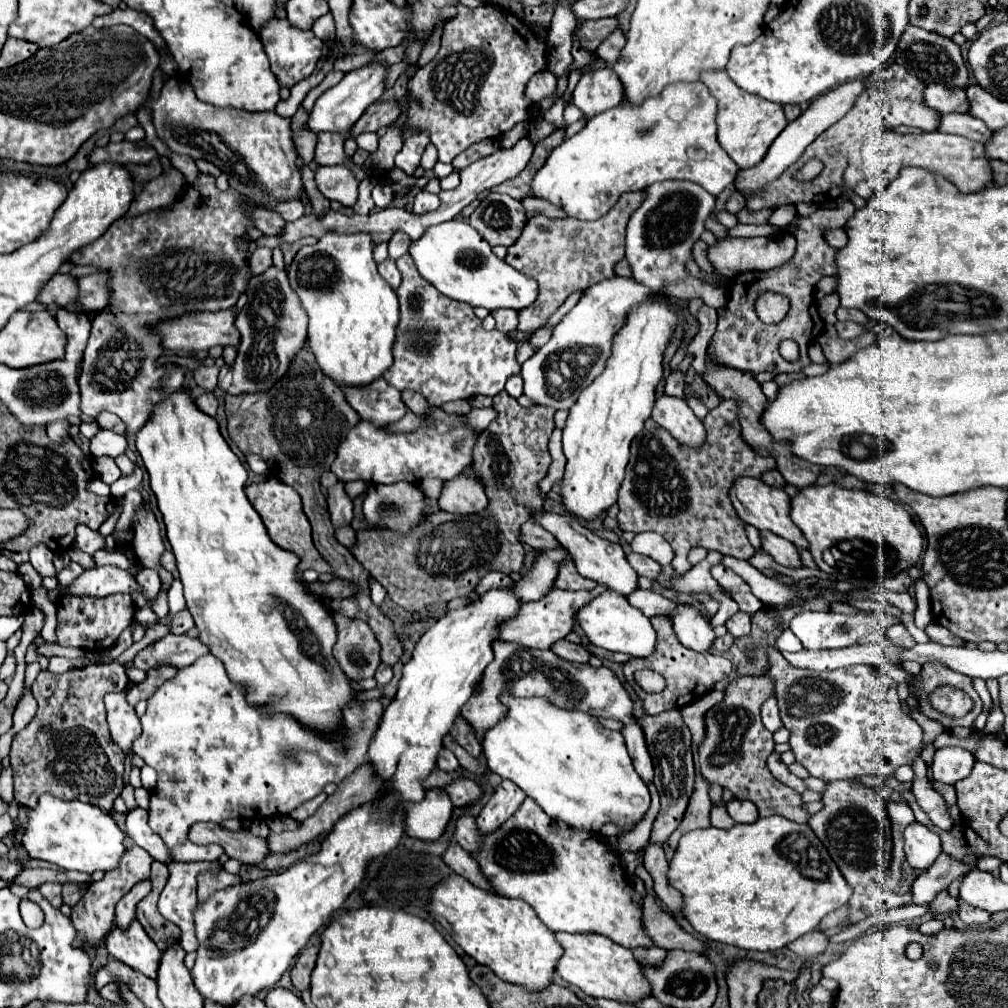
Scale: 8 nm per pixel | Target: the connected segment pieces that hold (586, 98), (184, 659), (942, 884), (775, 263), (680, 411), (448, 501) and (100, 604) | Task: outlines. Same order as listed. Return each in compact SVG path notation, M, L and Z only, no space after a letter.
M611 67L593 69L581 77L573 91L573 103L585 113L587 119L619 107L625 99L623 83Z
M167 635L161 641L139 651L137 657L133 659L133 663L137 669L143 669L143 671L157 669L163 665L183 669L183 667L195 663L201 655L205 655L205 651L207 649L199 639L191 639L187 635L183 635L183 637Z
M939 855L931 869L923 871L915 883L911 883L911 905L929 905L939 891L947 889L951 881L963 873L969 873L967 863L959 863L949 855Z
M777 231L769 237L751 237L751 239L719 239L715 245L711 245L707 249L707 259L709 263L717 269L719 274L724 277L735 277L735 273L739 271L751 271L751 269L759 269L759 271L771 271L777 269L785 263L789 263L795 255L795 237L791 233L785 231Z
M663 395L657 399L651 419L667 429L681 445L699 449L705 445L705 427L703 423L691 413L689 405L681 397L667 397Z
M457 475L449 481L445 481L441 497L439 497L439 509L447 513L481 513L487 507L487 495L483 491L483 485L475 481L475 477Z
M127 593L109 597L65 597L57 609L57 639L65 647L81 647L87 651L105 651L115 645L117 637L133 621L133 599Z

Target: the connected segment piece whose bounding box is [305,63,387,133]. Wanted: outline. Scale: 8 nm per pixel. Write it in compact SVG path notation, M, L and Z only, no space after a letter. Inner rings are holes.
M371 63L365 67L359 67L351 73L347 73L335 87L327 89L313 105L309 119L305 123L305 127L313 133L323 133L323 131L337 131L337 133L349 133L351 127L355 125L355 121L365 113L365 109L379 101L383 95L383 79L385 79L387 67L379 65L379 63Z

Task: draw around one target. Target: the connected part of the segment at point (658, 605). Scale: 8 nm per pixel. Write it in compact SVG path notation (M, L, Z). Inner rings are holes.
M635 591L631 597L629 597L629 603L637 609L643 611L643 615L647 617L657 617L657 615L663 615L663 617L669 617L675 609L677 609L677 603L663 597L661 593L657 591Z

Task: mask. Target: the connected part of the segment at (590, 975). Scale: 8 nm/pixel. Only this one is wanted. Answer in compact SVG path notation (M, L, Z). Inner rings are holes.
M557 933L557 937L565 949L563 957L559 959L557 973L571 985L579 987L583 993L629 1005L635 1005L651 995L651 983L643 975L639 961L633 957L629 949L623 949L621 945L615 945L611 939L599 935Z

